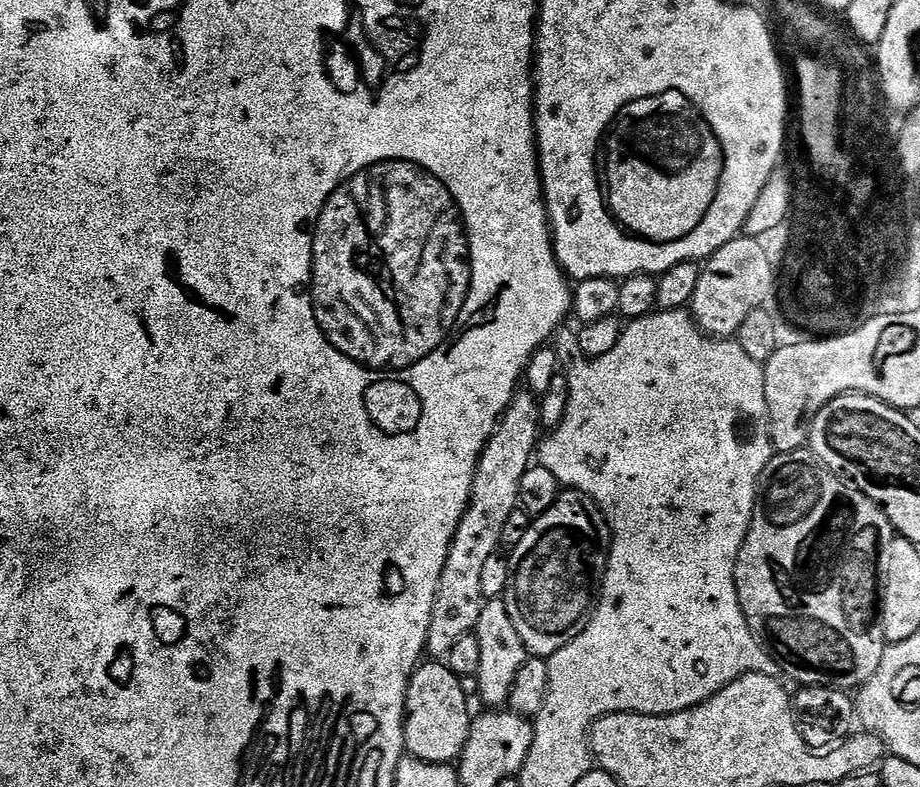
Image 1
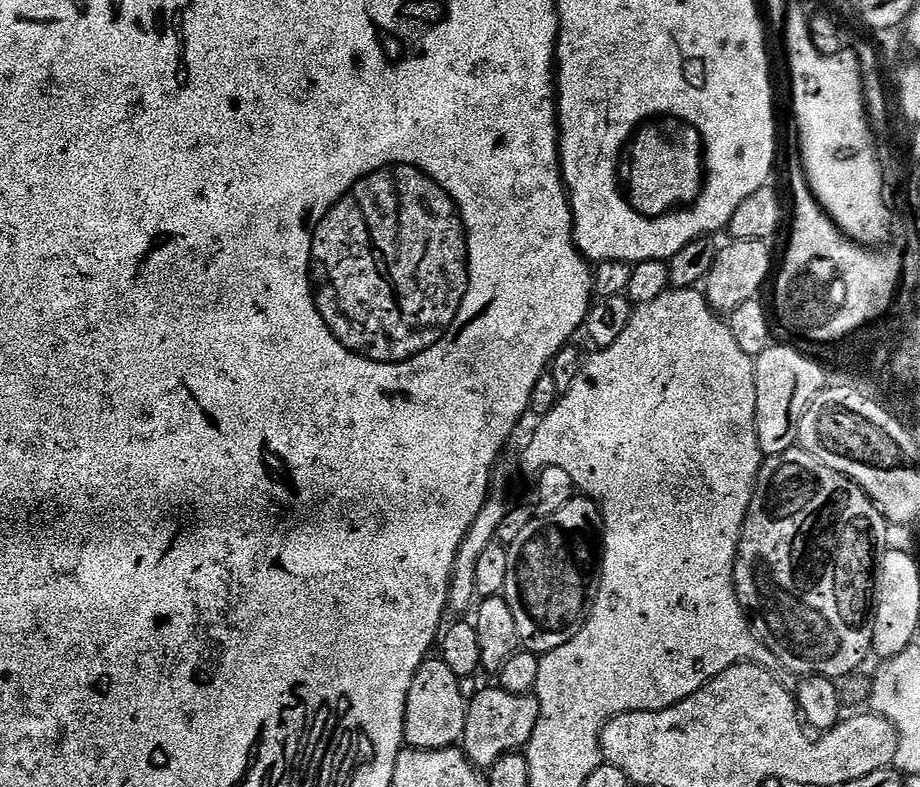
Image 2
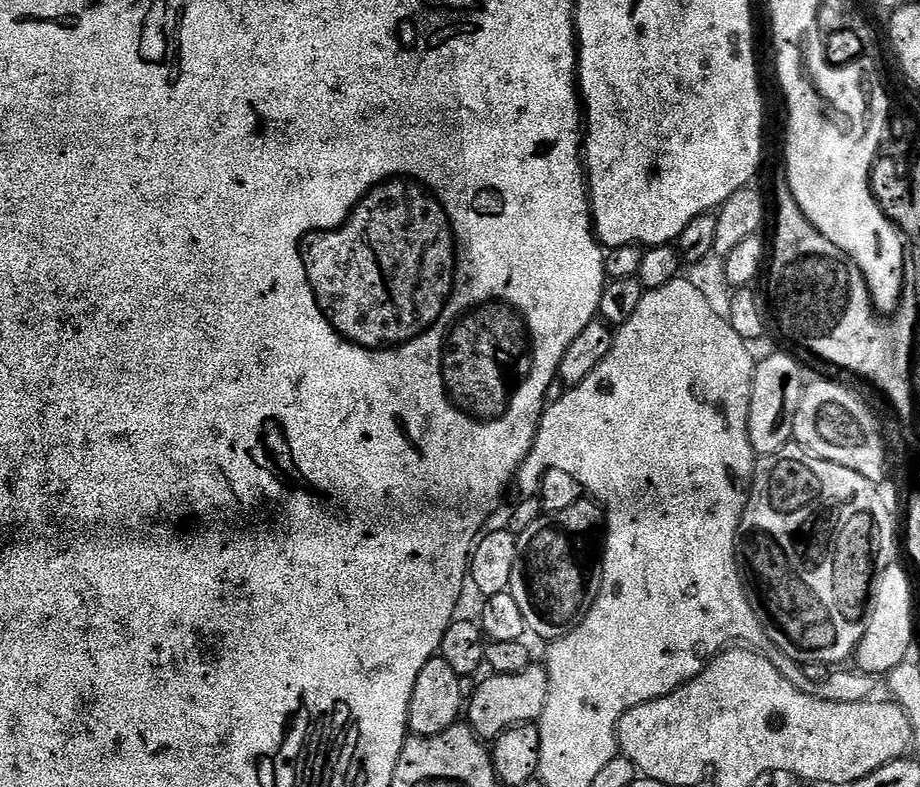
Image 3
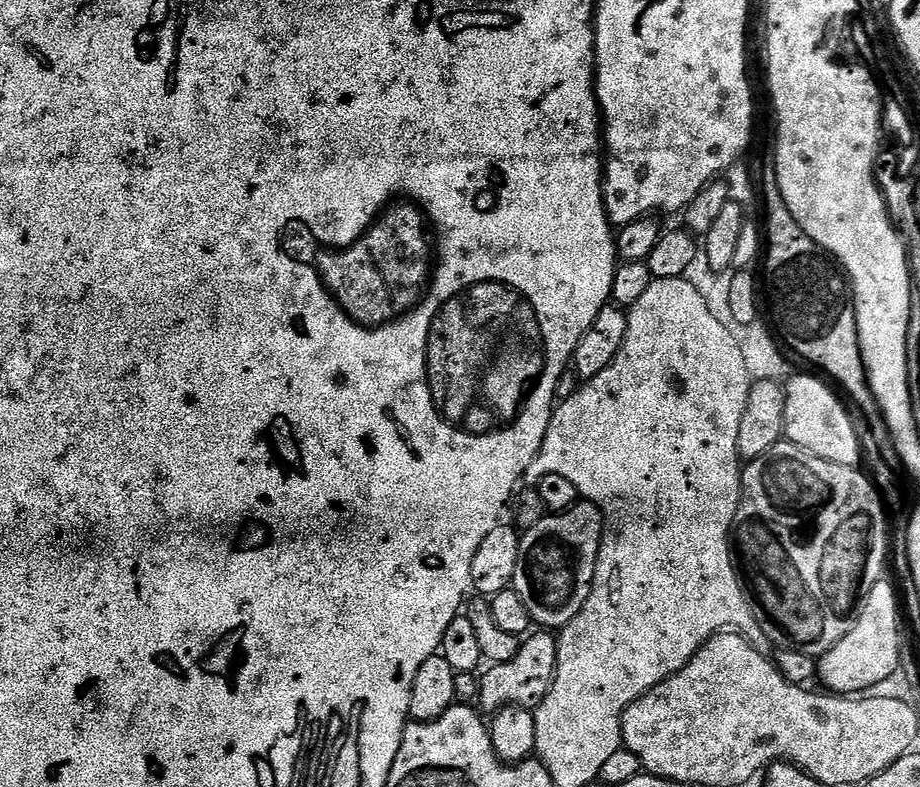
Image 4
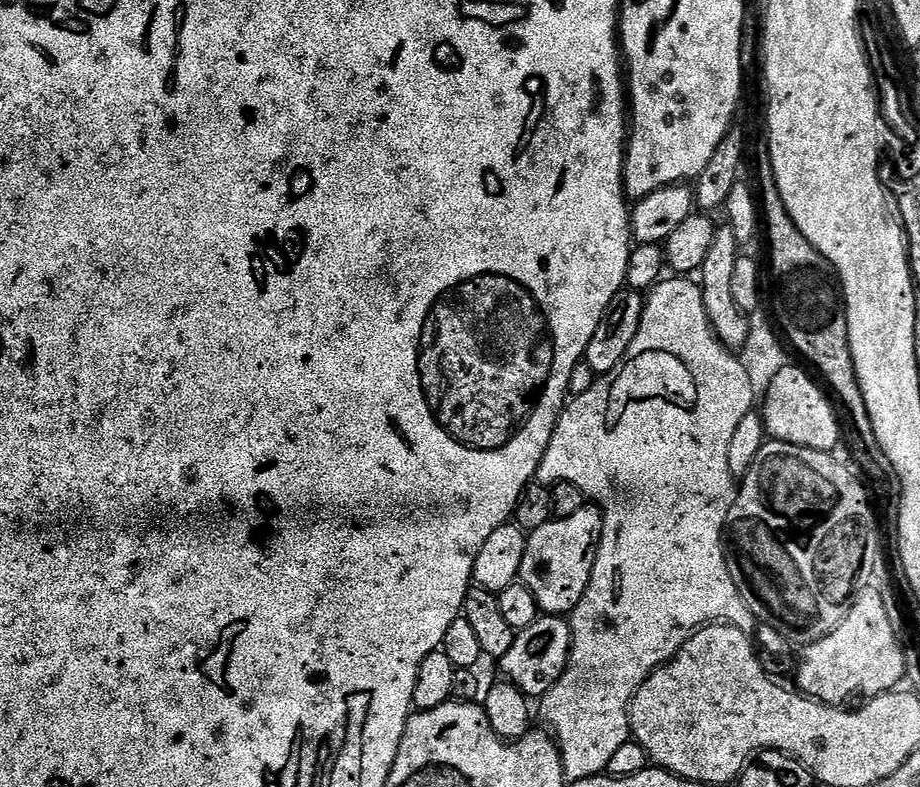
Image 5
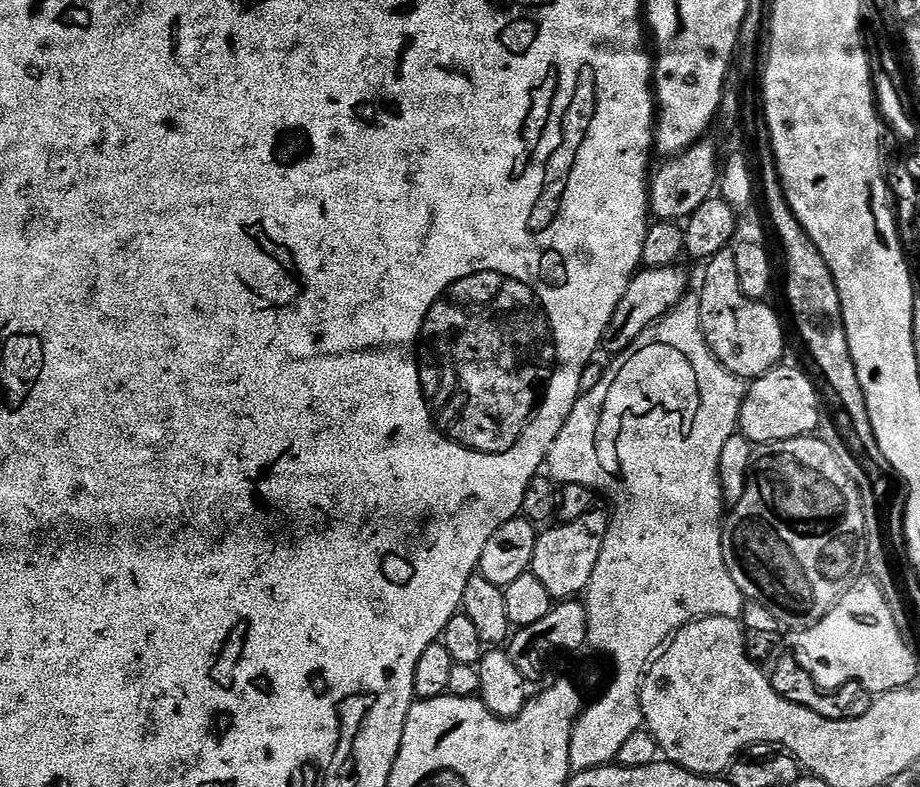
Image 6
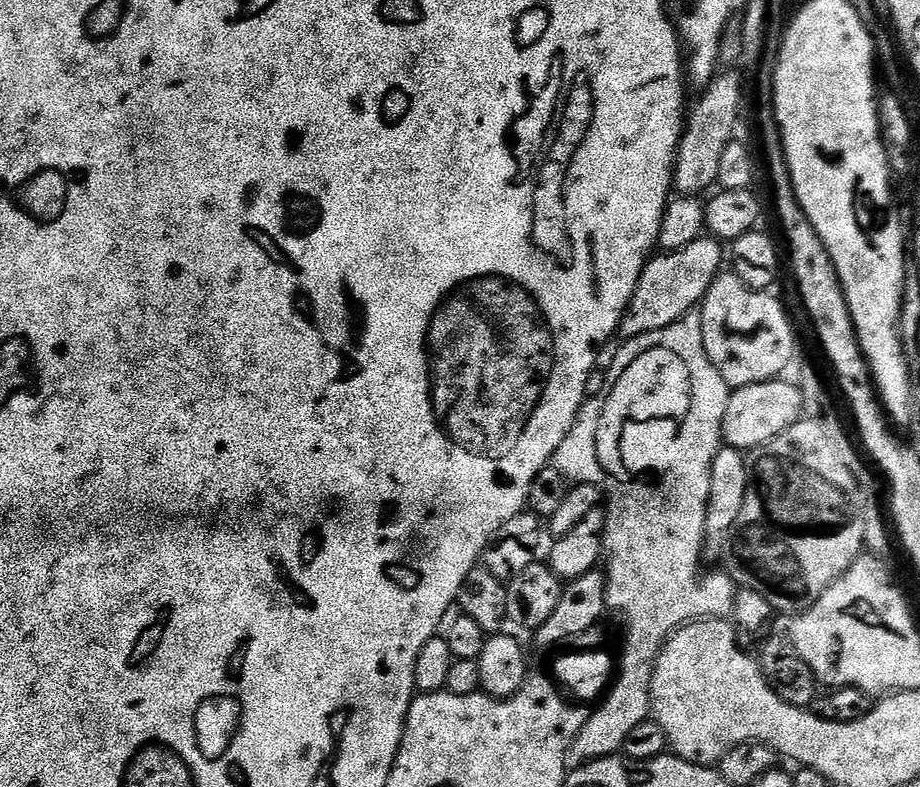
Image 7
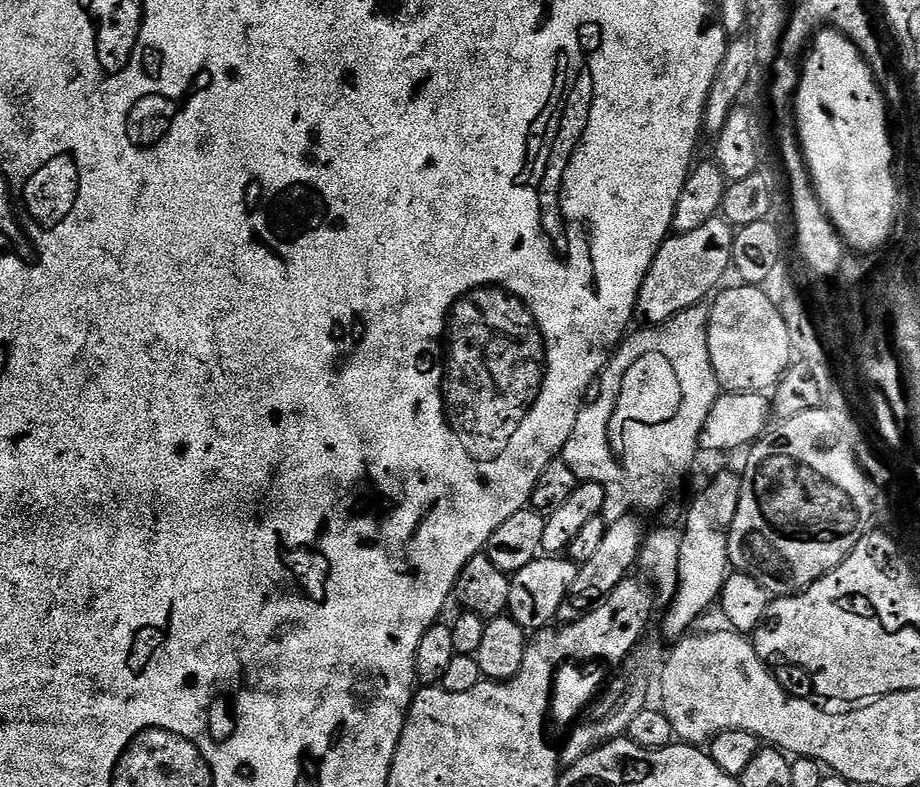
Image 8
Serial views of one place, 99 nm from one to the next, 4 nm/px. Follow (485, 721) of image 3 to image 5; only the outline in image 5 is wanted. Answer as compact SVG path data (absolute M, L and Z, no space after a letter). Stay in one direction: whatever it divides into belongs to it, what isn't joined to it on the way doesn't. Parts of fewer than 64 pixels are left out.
M541 615L539 620L534 622L534 626L526 626L526 630L517 632L514 638L514 646L510 646L510 651L499 657L501 677L506 678L507 683L524 691L524 695L529 698L542 698L562 678L565 668L568 666L568 655L572 653L572 626L565 617Z

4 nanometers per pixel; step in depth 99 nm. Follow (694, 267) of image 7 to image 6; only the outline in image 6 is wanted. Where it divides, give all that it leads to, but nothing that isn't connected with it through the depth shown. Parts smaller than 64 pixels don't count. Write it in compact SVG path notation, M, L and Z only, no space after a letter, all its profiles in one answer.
M673 266L670 268L644 268L637 271L632 277L630 286L626 290L626 294L622 294L622 302L618 302L618 310L614 310L614 318L610 318L610 326L606 326L606 330L602 334L601 349L606 353L609 352L609 357L615 358L628 349L634 342L634 338L638 338L638 334L645 332L650 325L661 320L668 312L678 306L678 302L689 291L688 280L679 272L679 267Z

